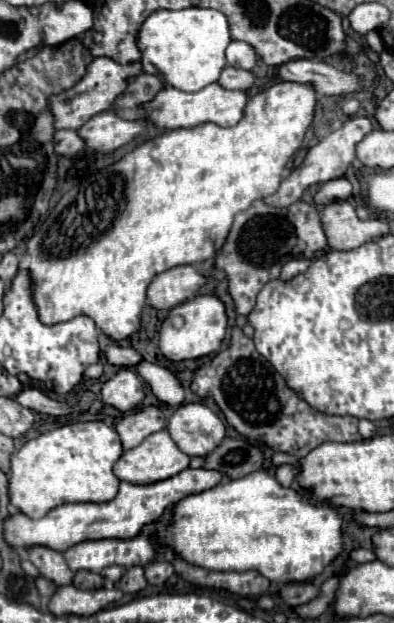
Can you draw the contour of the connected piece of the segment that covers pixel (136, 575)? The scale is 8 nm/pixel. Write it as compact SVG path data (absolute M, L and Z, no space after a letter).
M132 567L128 569L122 579L116 583L116 587L124 593L138 593L146 587L146 577L144 577L144 569L142 567Z

